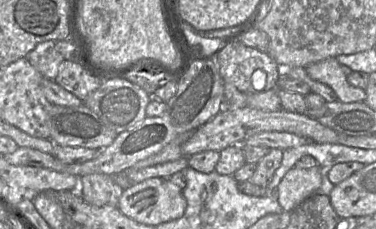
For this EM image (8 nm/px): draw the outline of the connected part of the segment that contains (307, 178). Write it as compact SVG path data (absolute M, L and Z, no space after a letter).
M320 166L290 169L277 187L277 200L284 212L291 212L300 203L317 193L322 185Z

